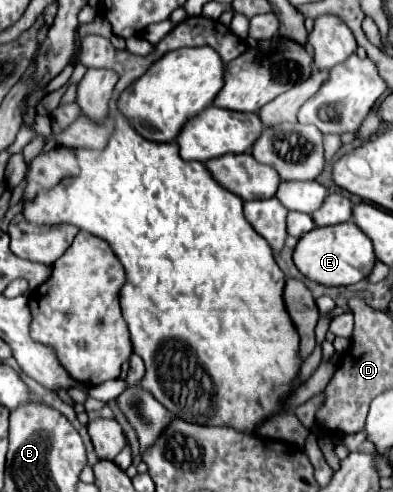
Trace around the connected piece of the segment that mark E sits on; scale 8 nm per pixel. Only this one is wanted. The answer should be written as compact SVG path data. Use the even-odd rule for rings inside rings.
M347 221L329 227L315 227L301 235L293 251L293 263L307 279L327 287L339 287L365 279L375 265L375 253L371 239L357 225L353 225L353 221Z

